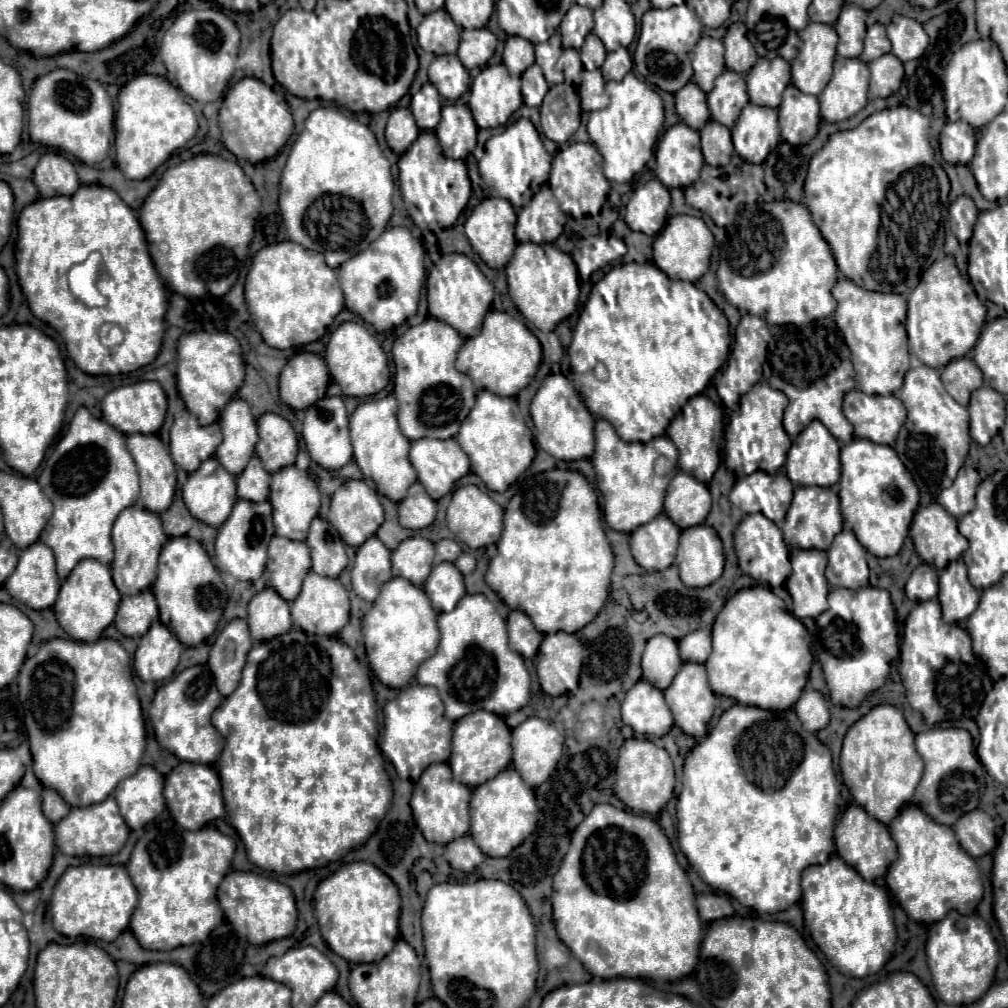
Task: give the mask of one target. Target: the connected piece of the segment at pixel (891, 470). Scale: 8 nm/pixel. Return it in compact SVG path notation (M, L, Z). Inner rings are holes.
M854 438L840 450L842 478L840 478L840 508L846 528L852 530L862 546L874 556L894 556L902 548L908 526L918 508L918 488L910 478L906 466L890 446L874 444L870 440Z

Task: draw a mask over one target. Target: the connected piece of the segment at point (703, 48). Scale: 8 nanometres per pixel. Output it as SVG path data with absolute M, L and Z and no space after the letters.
M702 36L694 50L690 52L694 76L692 82L698 84L704 92L710 92L714 80L724 70L724 44L718 38Z

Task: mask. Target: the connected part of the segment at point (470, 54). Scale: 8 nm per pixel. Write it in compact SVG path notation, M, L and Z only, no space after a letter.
M488 28L462 30L462 42L460 42L456 54L468 70L484 68L486 62L492 58L496 44L498 44L498 40Z

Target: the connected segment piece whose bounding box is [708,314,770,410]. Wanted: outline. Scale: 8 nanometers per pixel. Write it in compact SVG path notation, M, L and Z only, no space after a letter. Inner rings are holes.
M752 314L742 316L742 320L740 320L740 324L738 324L738 328L736 328L736 334L734 334L734 343L731 345L731 352L729 354L731 357L729 357L726 362L727 366L724 369L719 370L708 385L710 386L710 384L712 384L716 388L720 403L726 408L736 410L736 408L738 408L740 396L746 394L746 392L760 380L760 376L762 376L762 362L764 362L764 354L766 354L766 340L768 340L768 338L770 338L770 334L768 334L766 322L764 322L762 318L752 316Z

